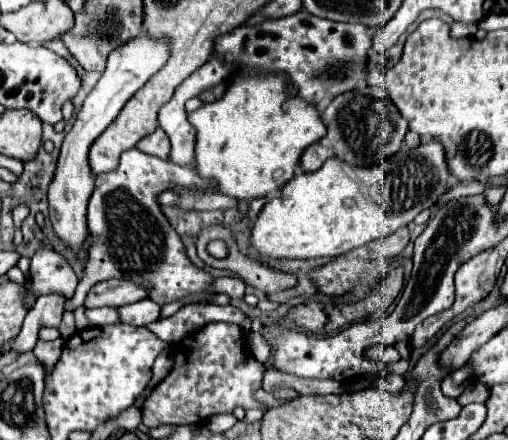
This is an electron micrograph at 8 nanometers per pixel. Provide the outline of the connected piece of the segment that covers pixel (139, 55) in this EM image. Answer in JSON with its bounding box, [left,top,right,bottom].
[49,36,167,252]

